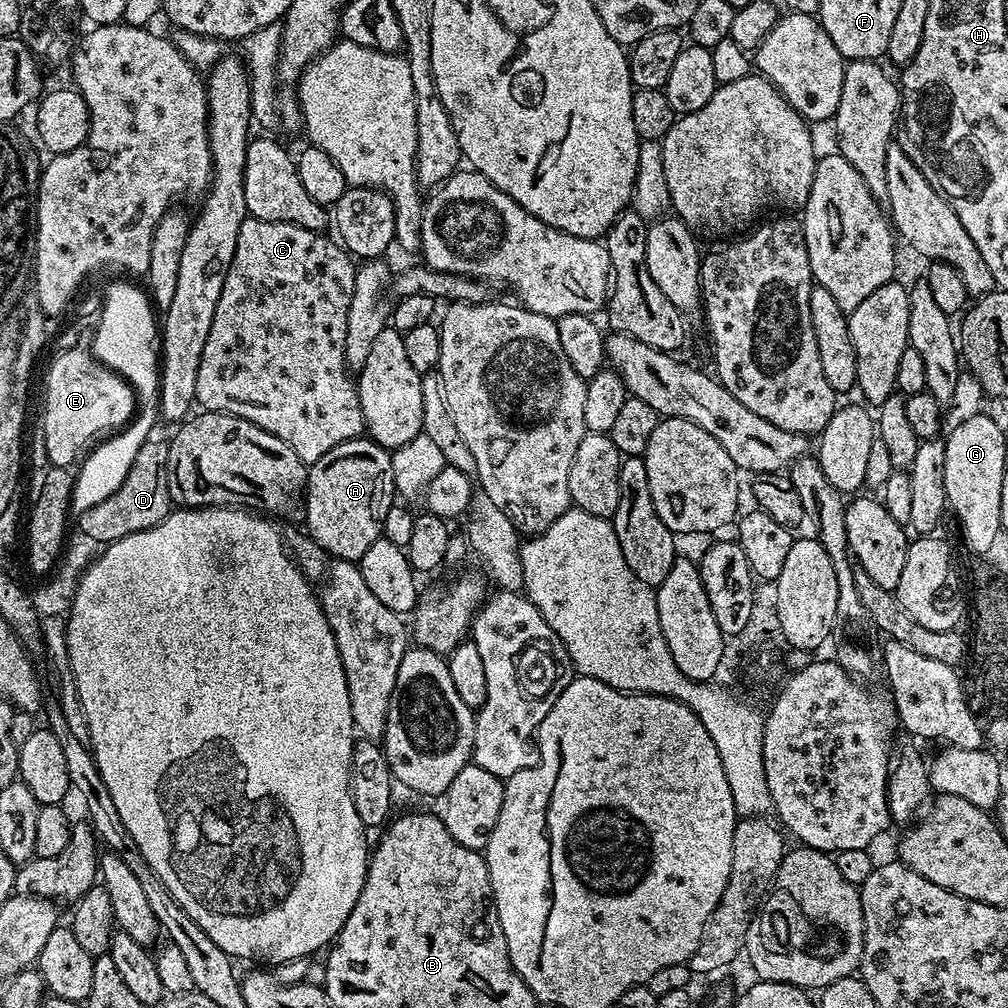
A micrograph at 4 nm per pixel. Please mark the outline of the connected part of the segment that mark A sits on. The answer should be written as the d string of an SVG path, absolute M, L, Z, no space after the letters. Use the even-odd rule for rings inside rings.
M371 438L347 440L334 446L330 454L322 454L322 458L315 460L308 468L306 514L303 523L308 535L314 538L314 542L318 542L318 546L322 546L322 550L328 553L329 557L359 562L362 554L366 554L366 550L370 550L370 546L374 546L374 542L383 537L386 510L394 507L392 496L396 495L392 452Z

